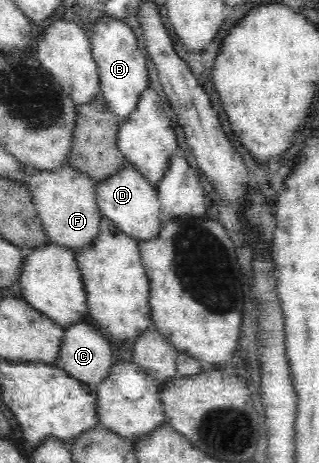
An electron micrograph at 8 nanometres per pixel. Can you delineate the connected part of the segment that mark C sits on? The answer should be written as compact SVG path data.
M77 320L70 324L69 327L64 327L63 339L58 349L59 366L75 379L93 388L108 374L113 365L111 348L91 321Z

